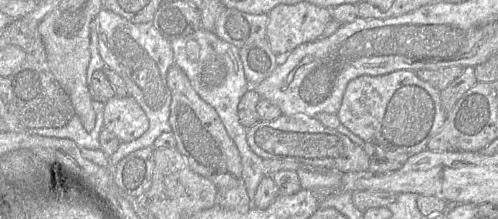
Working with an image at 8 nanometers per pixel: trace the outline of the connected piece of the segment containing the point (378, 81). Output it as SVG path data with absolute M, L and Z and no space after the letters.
M406 70L381 76L363 75L351 80L346 86L337 116L342 125L364 142L372 142L385 150L409 157L426 150L429 140L442 129L447 119L441 104L441 91L421 80L414 71Z

